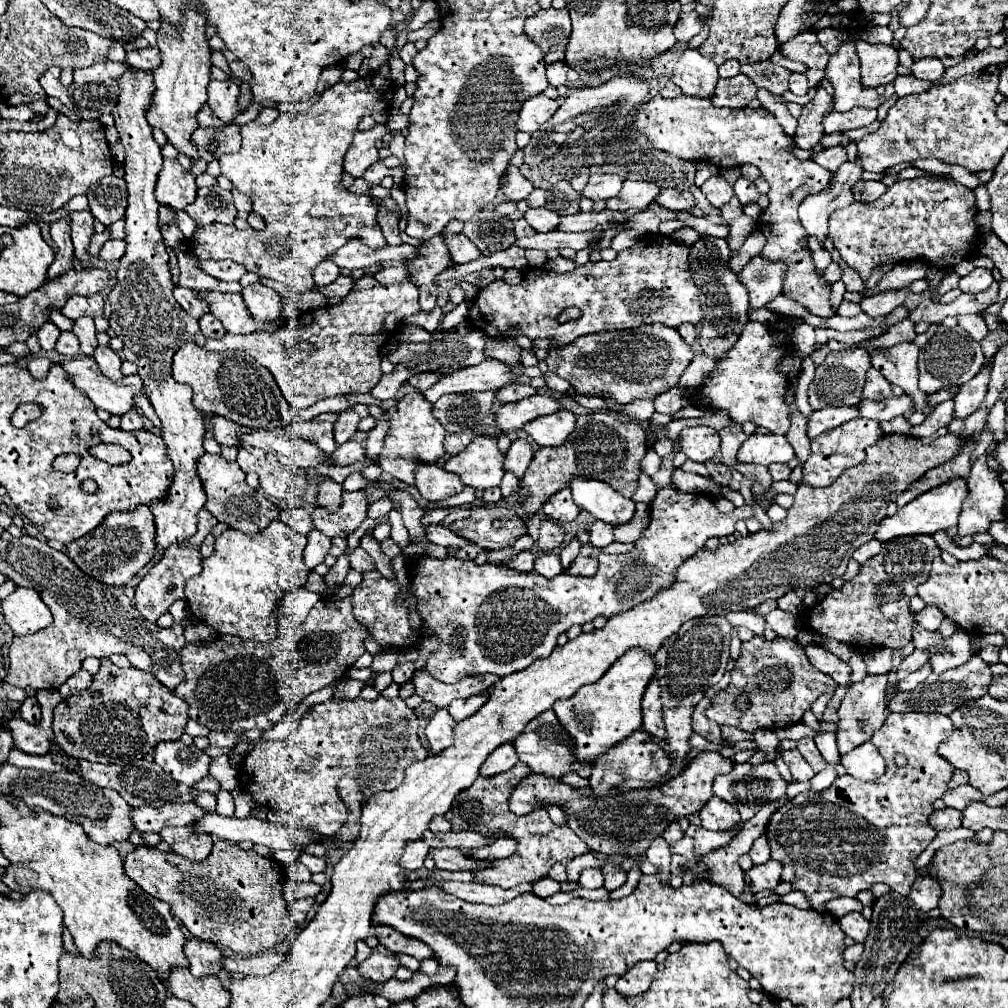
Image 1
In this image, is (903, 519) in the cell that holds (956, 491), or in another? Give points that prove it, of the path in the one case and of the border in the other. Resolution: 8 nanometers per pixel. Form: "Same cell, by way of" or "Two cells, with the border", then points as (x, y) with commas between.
Same cell, by way of (933, 509)

